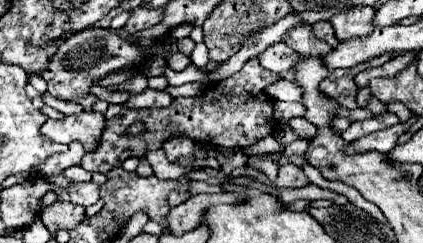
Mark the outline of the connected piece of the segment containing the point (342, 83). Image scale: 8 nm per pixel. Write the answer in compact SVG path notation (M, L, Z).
M385 54L385 56L379 56L379 58L373 58L365 64L359 64L355 68L343 68L343 70L333 70L321 84L321 94L337 100L343 108L357 108L357 86L353 82L353 78L361 72L361 70L367 70L367 68L373 68L373 66L381 66L385 60L389 60L393 54Z

